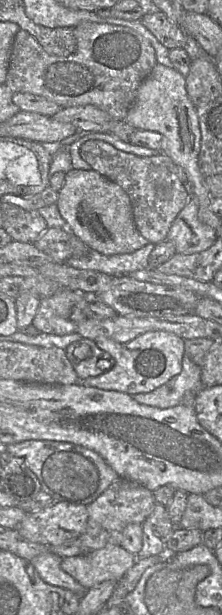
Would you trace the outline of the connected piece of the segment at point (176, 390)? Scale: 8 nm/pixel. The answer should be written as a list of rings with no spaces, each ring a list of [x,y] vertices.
[[[184,354],[179,374],[151,392],[131,396],[140,404],[166,409],[180,405],[201,387],[201,367]]]

